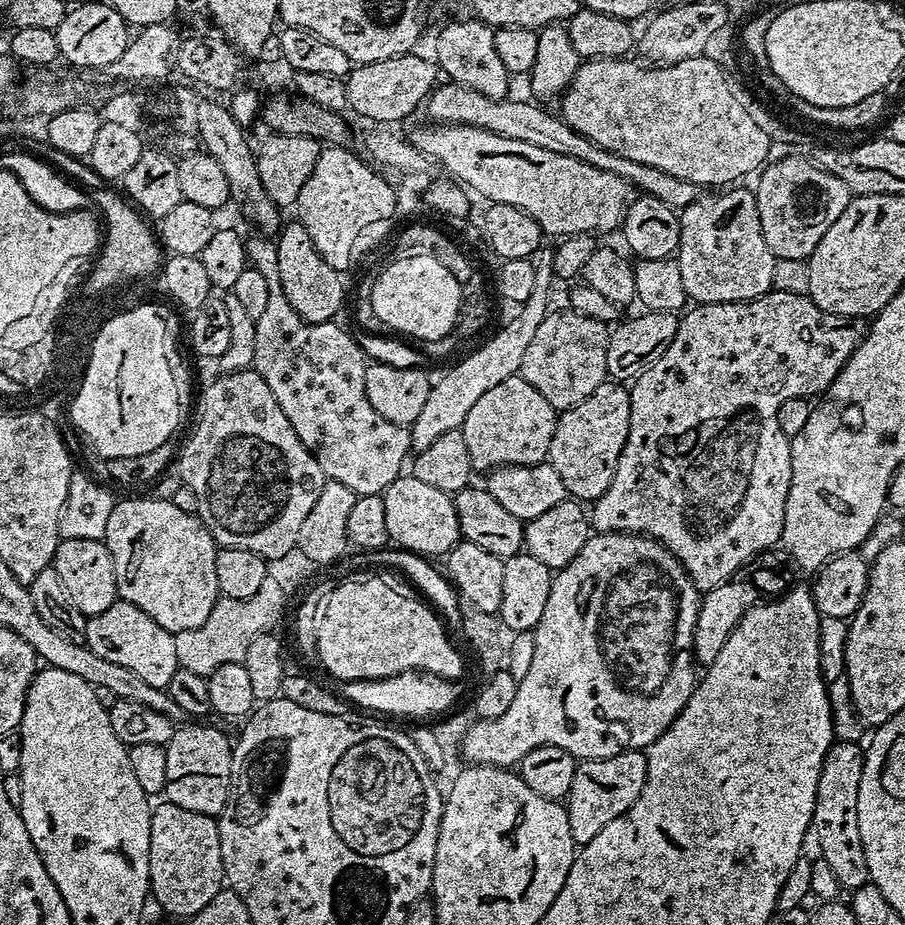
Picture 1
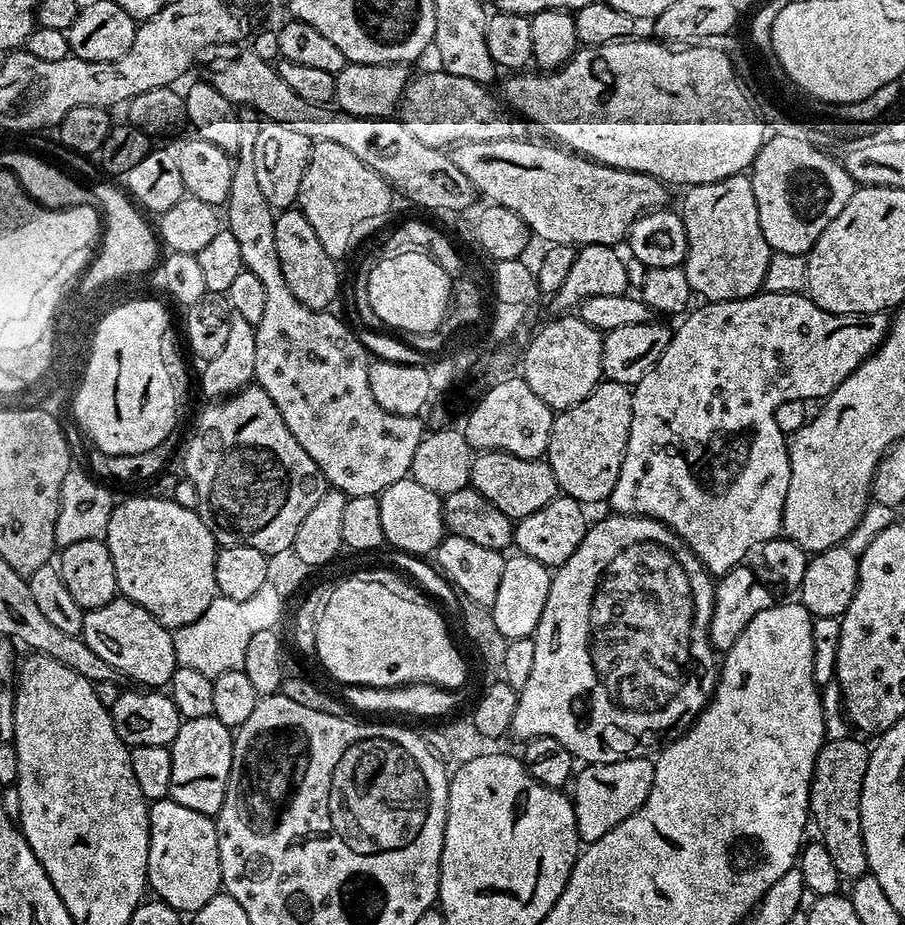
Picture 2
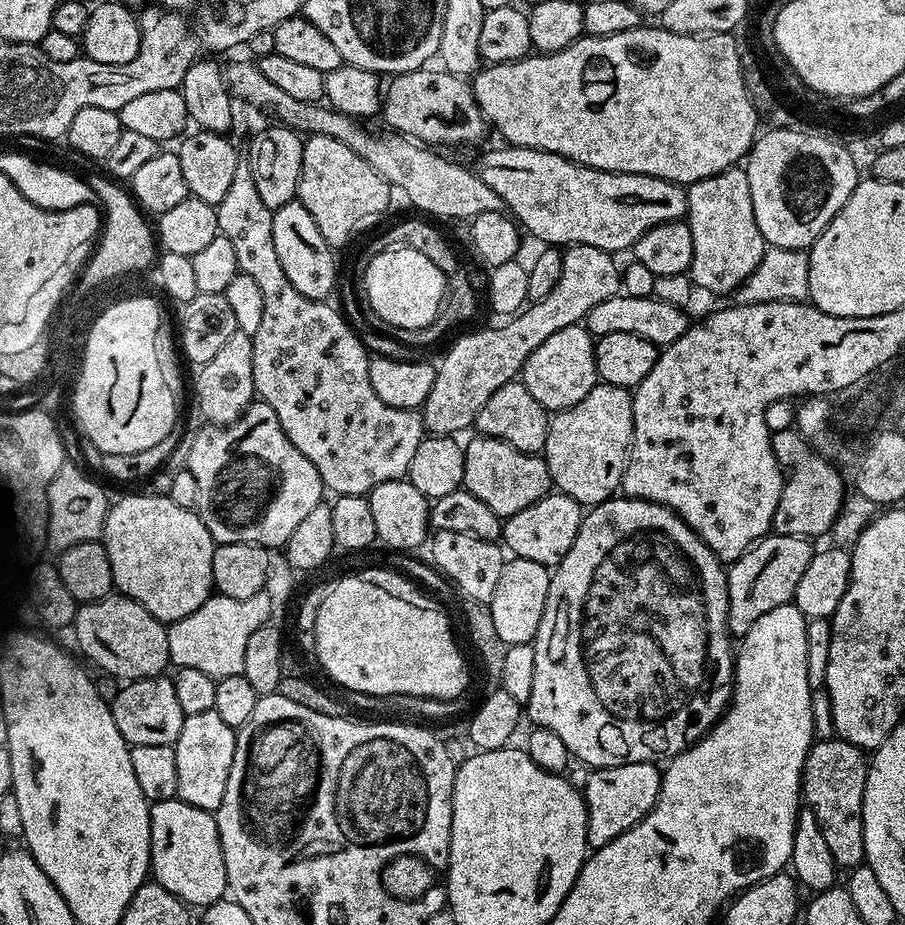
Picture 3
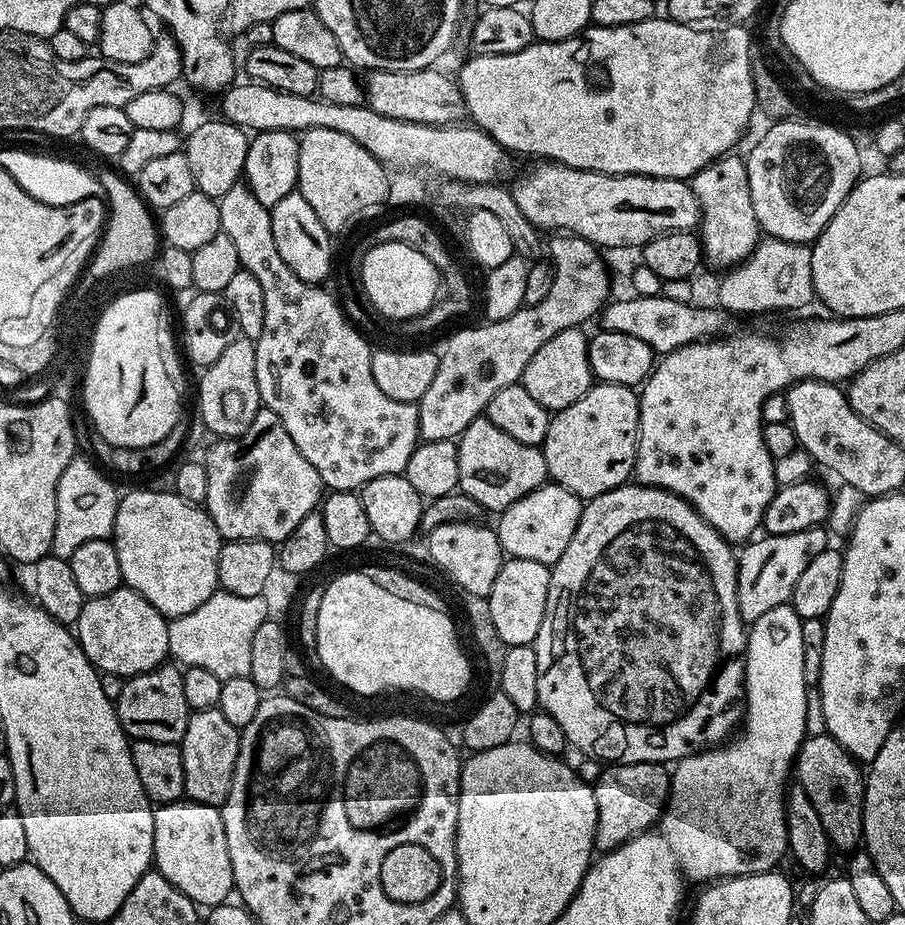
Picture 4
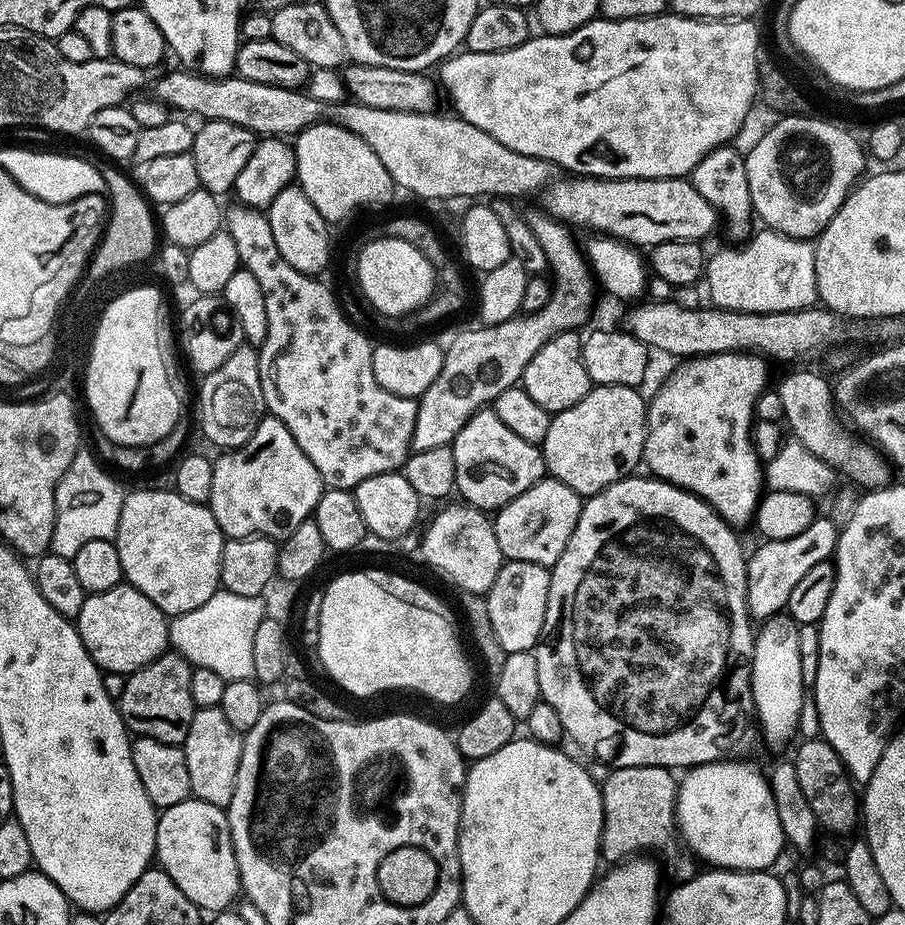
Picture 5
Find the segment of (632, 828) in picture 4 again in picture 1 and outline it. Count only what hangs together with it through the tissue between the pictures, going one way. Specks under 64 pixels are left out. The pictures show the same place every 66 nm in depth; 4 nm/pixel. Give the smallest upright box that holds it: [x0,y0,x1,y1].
[566,751,647,846]

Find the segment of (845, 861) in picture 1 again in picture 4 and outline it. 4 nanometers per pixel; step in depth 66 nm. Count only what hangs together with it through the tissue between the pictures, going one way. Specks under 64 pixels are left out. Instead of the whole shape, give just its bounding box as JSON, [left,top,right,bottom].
[794,735,866,854]

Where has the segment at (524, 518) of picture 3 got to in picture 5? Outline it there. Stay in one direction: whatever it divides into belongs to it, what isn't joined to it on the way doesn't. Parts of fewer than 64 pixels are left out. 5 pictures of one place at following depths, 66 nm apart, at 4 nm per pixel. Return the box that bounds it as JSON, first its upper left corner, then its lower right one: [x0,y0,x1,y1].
[494,478,582,569]

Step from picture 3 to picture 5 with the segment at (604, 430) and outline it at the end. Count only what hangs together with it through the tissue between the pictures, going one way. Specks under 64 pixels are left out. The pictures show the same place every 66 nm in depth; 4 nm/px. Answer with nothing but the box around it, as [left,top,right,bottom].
[542,384,648,498]

